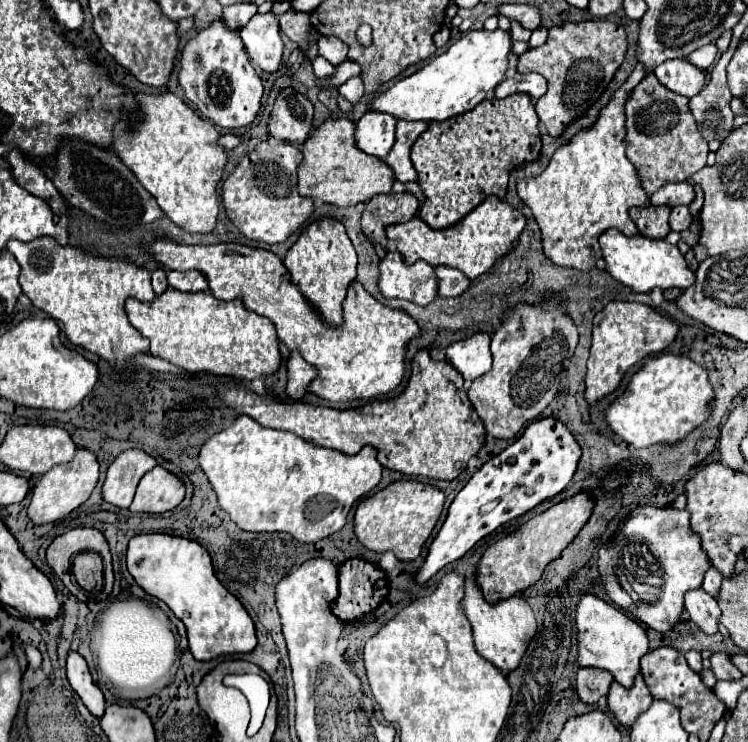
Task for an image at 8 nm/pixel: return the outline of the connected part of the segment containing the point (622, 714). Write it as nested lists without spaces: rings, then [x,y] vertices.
[[[642,673],[636,675],[632,687],[622,687],[614,681],[608,691],[608,709],[622,725],[632,725],[638,713],[642,713],[642,709],[648,709],[650,701],[652,695],[642,679]]]

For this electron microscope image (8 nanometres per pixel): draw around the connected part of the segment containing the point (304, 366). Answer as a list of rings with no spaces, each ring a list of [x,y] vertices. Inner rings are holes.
[[[292,353],[290,361],[288,361],[288,387],[286,387],[286,393],[292,399],[300,399],[306,393],[308,383],[314,377],[316,377],[314,367],[310,367],[298,353]]]

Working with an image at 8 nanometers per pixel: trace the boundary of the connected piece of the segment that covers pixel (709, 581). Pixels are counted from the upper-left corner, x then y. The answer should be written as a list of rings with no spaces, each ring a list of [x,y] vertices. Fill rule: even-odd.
[[[710,565],[710,569],[708,569],[706,575],[704,575],[702,589],[704,589],[706,593],[710,593],[712,597],[716,597],[716,595],[718,595],[718,585],[720,585],[720,581],[722,581],[720,571],[718,571],[714,565]]]

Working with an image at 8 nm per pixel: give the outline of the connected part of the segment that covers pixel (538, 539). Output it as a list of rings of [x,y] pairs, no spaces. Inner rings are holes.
[[[576,493],[556,503],[548,511],[532,517],[520,529],[496,541],[494,545],[490,545],[478,563],[478,575],[476,575],[476,581],[486,601],[494,603],[498,599],[512,597],[516,593],[522,593],[530,585],[534,585],[542,577],[546,565],[554,561],[556,557],[560,557],[560,553],[574,541],[574,537],[580,533],[580,529],[590,519],[594,505],[596,503],[590,497],[590,493]]]

